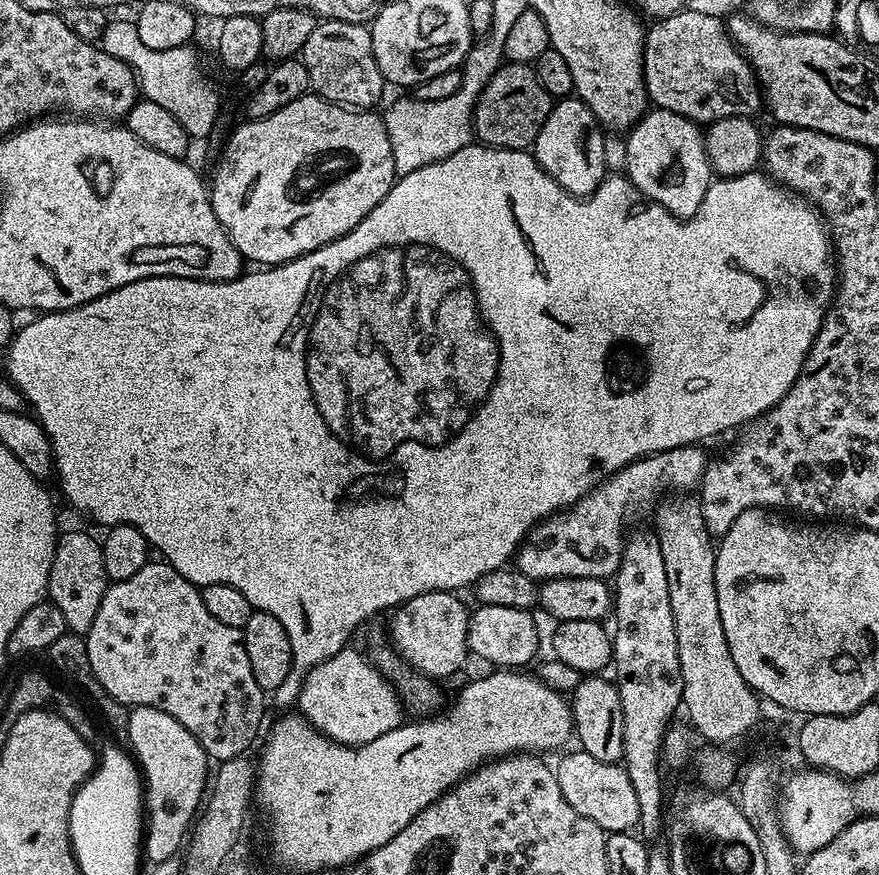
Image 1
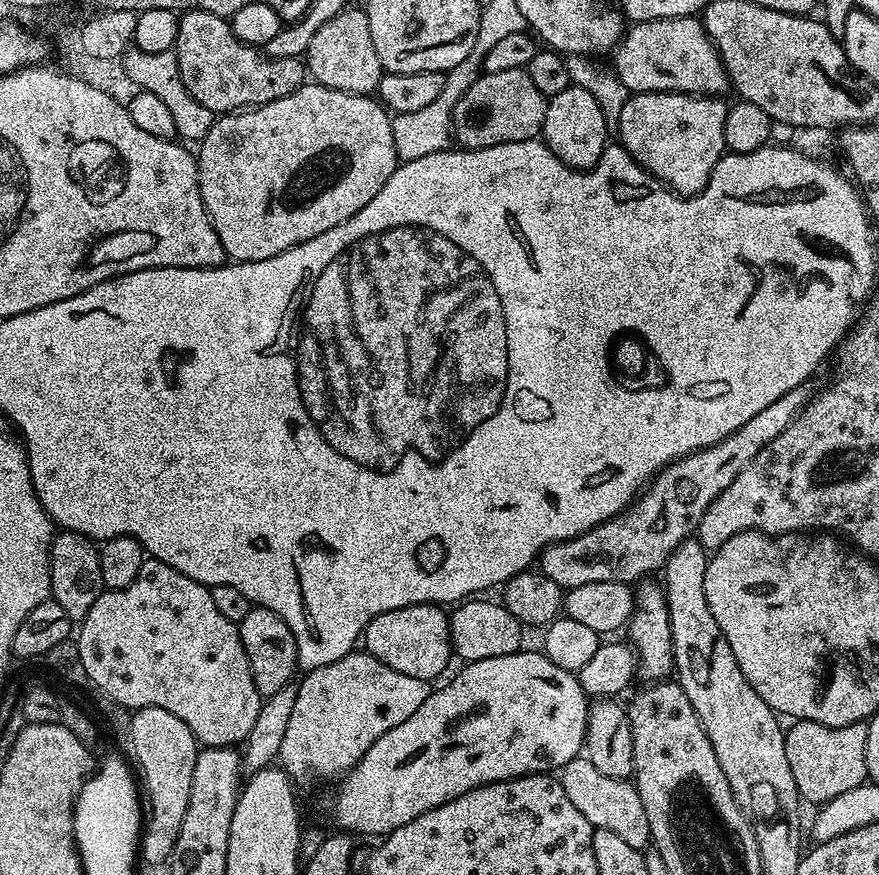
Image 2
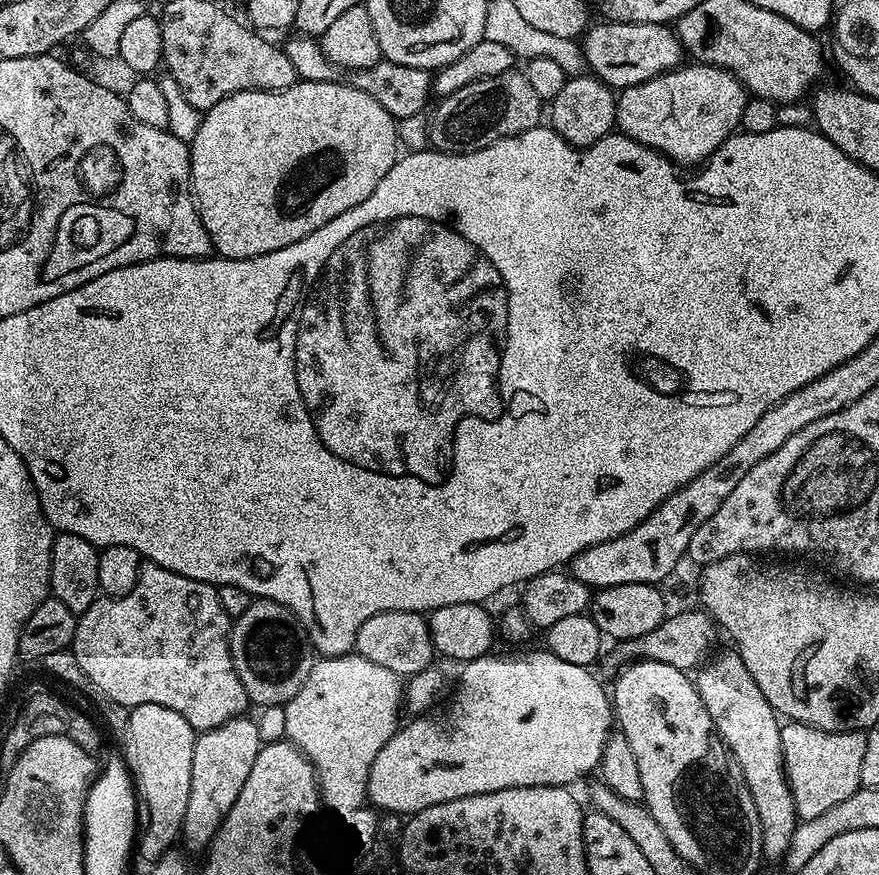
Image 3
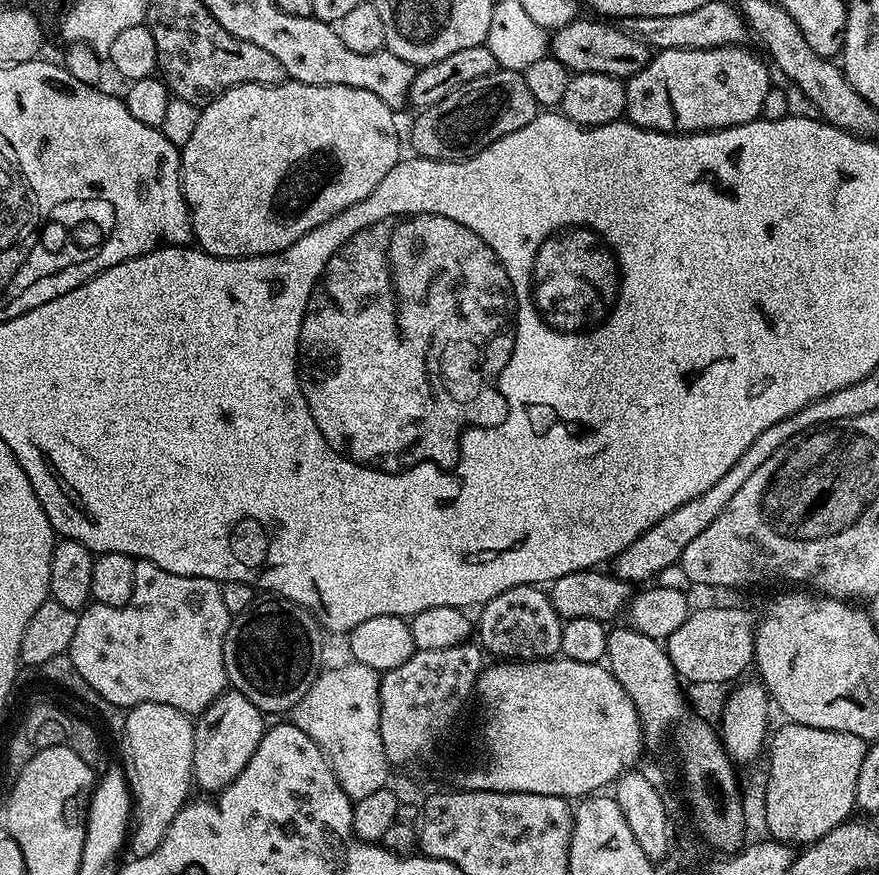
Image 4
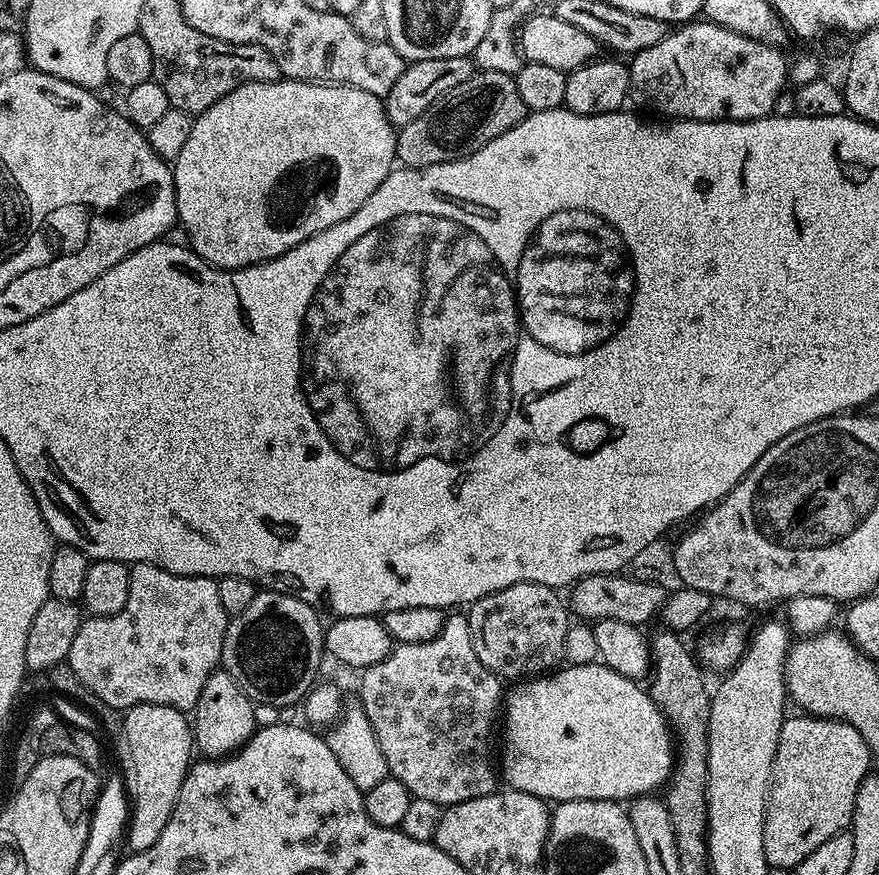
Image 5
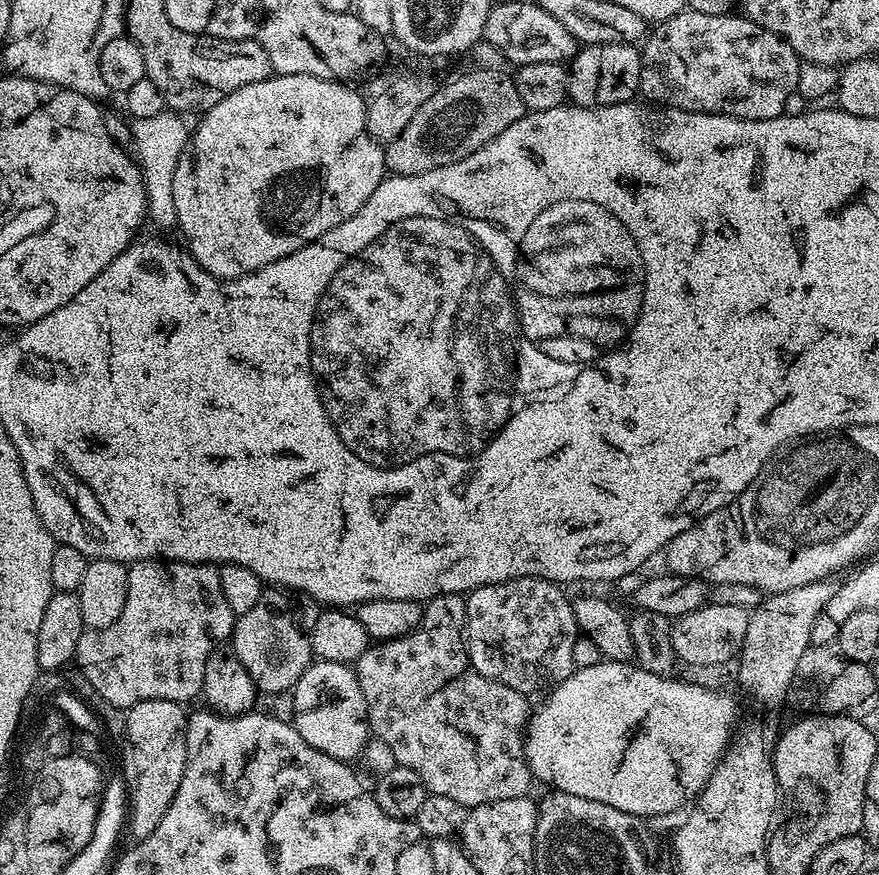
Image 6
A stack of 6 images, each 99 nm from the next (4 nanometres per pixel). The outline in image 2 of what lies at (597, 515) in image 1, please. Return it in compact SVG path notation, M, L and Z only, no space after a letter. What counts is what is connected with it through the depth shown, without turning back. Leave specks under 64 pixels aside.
M811 383L794 386L794 390L782 394L782 398L777 398L759 414L754 414L754 418L750 418L746 426L738 426L734 434L666 465L623 512L574 538L545 548L538 557L539 571L550 578L550 582L558 582L558 586L565 590L590 582L618 582L632 586L651 577L651 572L659 573L673 550L695 533L710 502L714 502L714 498L718 498L718 494L722 494L722 490L726 490L726 486L730 486L730 482L734 482L734 478L738 478L738 474L742 474L742 470L746 470L746 466L754 462L754 454L758 454L762 446L770 446L770 442L774 442L774 438L778 438L778 434L782 434L782 430L786 430L786 426L790 426L790 422L794 422L794 418L808 405L814 395L812 387Z

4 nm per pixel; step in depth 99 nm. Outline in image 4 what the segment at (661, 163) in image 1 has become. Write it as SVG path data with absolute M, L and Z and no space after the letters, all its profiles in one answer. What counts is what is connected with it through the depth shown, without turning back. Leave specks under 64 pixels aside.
M729 46L706 50L675 48L656 52L645 68L627 77L624 107L627 119L640 128L685 134L716 132L720 128L733 128L739 124L748 124L752 120L761 119L762 102L766 102L766 94L773 88L774 80L768 77L769 65L746 49L744 46Z

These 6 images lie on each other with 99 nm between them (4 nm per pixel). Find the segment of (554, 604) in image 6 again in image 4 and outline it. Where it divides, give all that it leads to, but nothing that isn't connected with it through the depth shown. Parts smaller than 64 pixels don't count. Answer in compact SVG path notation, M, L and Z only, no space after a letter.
M535 584L514 586L498 598L490 598L479 609L478 644L492 658L511 658L513 661L552 658L559 653L562 642L562 621L554 610L547 591Z

